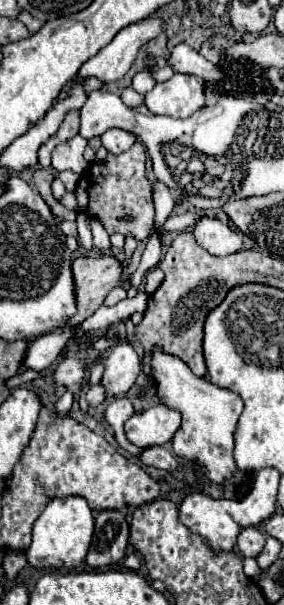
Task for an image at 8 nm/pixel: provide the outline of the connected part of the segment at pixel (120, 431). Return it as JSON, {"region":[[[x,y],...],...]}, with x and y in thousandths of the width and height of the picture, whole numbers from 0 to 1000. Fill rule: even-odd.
{"region":[[[405,656],[384,669],[377,669],[377,679],[370,679],[370,696],[398,706],[405,712],[405,726],[423,740],[465,752],[489,754],[504,745],[500,740],[458,732],[444,724],[433,699],[468,686],[468,669],[447,656]]]}

